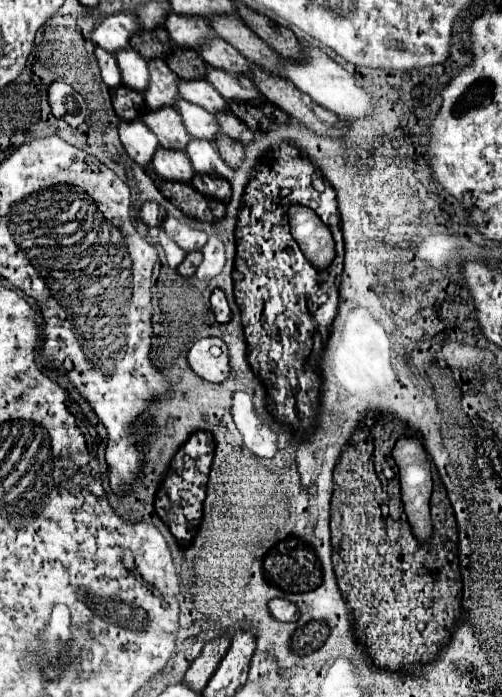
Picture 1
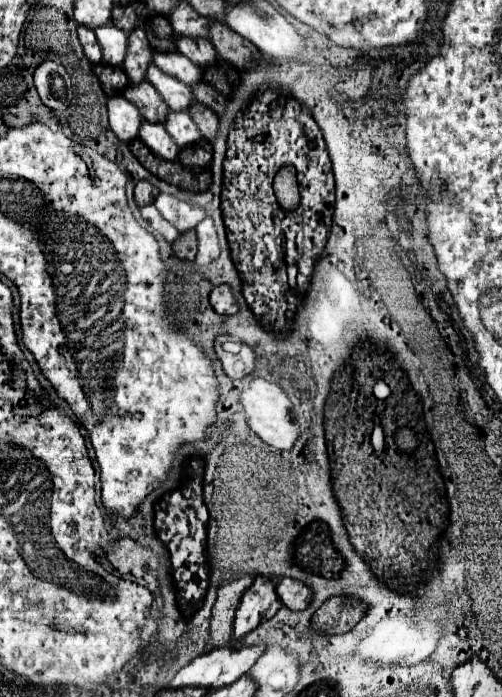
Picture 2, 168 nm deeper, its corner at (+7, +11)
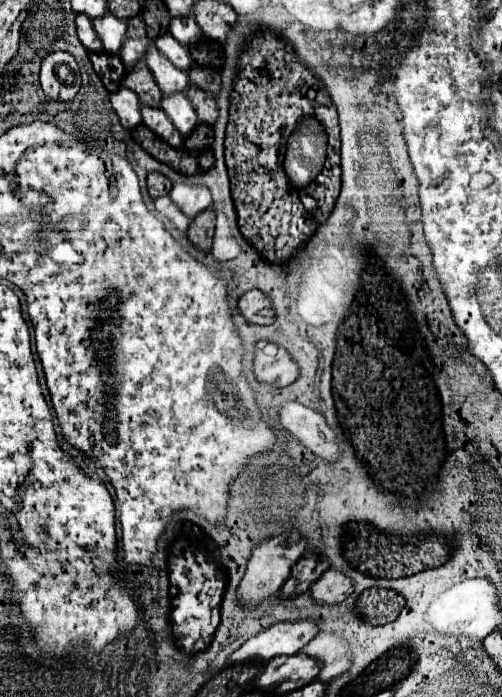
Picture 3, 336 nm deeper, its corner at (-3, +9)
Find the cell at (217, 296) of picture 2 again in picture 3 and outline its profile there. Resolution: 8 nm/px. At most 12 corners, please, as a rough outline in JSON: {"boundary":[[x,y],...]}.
{"boundary":[[254,289],[238,307],[256,325],[274,321],[272,299]]}

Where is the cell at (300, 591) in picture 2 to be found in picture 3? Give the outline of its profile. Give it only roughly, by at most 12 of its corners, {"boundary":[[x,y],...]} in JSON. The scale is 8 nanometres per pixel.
{"boundary":[[328,569],[312,585],[318,603],[344,601],[354,591],[352,579]]}

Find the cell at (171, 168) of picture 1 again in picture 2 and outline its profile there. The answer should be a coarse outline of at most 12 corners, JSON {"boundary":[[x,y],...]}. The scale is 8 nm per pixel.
{"boundary":[[142,121],[140,139],[162,159],[174,161],[180,147],[162,123]]}

